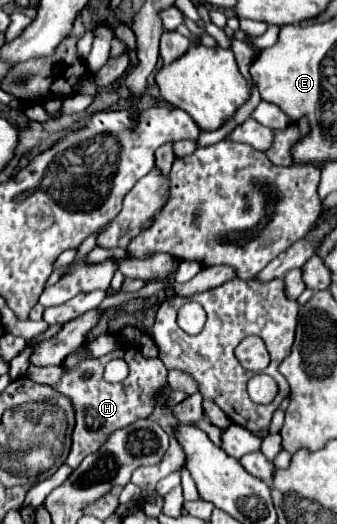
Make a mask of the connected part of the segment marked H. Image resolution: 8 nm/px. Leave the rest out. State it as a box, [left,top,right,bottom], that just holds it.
[28,344,168,468]

